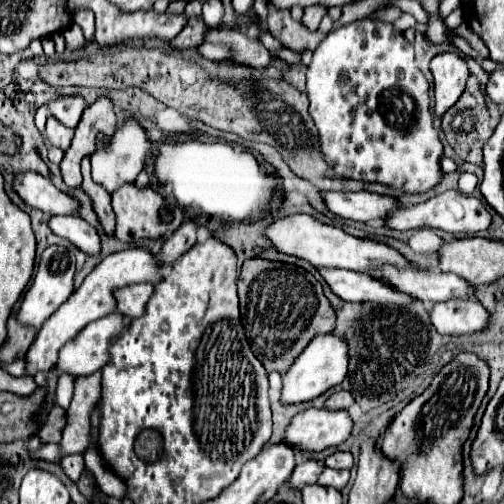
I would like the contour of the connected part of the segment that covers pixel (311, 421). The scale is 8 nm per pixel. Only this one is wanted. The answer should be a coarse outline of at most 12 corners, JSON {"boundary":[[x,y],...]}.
{"boundary":[[306,409],[282,443],[320,453],[350,437],[348,411]]}

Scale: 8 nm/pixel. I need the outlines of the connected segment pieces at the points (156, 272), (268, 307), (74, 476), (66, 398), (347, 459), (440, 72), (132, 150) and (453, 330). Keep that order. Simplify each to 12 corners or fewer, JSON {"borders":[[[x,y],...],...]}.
{"borders":[[[146,249],[108,255],[42,325],[26,375],[56,365],[82,327],[114,311],[114,287],[158,283]],[[246,259],[238,297],[266,371],[334,329],[300,267]],[[70,455],[62,459],[64,473],[78,483],[84,471],[84,457]],[[62,375],[56,387],[56,403],[68,409],[74,395],[74,379]],[[350,453],[326,457],[324,465],[330,469],[352,469]],[[456,53],[430,61],[434,111],[442,117],[464,93],[470,71]],[[128,119],[90,159],[112,195],[136,181],[150,155],[146,131]],[[476,299],[434,303],[430,321],[440,335],[470,335],[488,315]]]}

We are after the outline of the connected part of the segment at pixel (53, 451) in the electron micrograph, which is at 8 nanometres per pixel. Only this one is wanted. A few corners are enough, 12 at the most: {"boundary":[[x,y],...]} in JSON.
{"boundary":[[59,443],[47,444],[31,452],[37,460],[59,461]]}

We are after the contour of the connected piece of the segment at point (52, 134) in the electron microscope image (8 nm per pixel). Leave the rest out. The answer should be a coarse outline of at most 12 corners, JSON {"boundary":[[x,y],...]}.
{"boundary":[[48,117],[46,137],[62,151],[70,147],[74,129]]}

